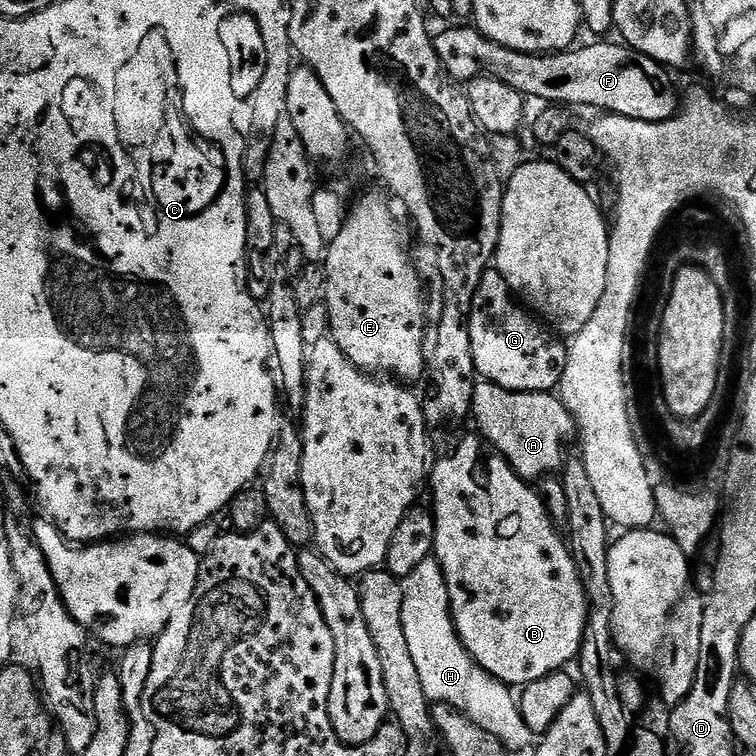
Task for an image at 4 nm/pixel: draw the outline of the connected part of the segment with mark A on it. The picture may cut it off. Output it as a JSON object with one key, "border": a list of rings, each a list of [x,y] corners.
{"border":[[[487,382],[477,383],[470,416],[480,423],[479,435],[496,447],[493,449],[512,465],[512,469],[524,480],[536,482],[561,467],[564,443],[571,432],[573,435],[574,421],[559,395],[552,392],[523,393],[524,408],[516,408],[516,400],[517,393]]]}

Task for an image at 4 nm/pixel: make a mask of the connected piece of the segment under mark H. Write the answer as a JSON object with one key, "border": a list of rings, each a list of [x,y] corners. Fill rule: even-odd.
{"border":[[[429,558],[416,567],[414,574],[403,577],[402,583],[402,630],[406,630],[410,655],[414,658],[418,678],[422,678],[422,690],[428,701],[448,704],[464,713],[482,726],[482,730],[497,736],[509,753],[529,751],[535,745],[536,734],[523,721],[513,689],[479,668],[458,638],[440,563]]]}

